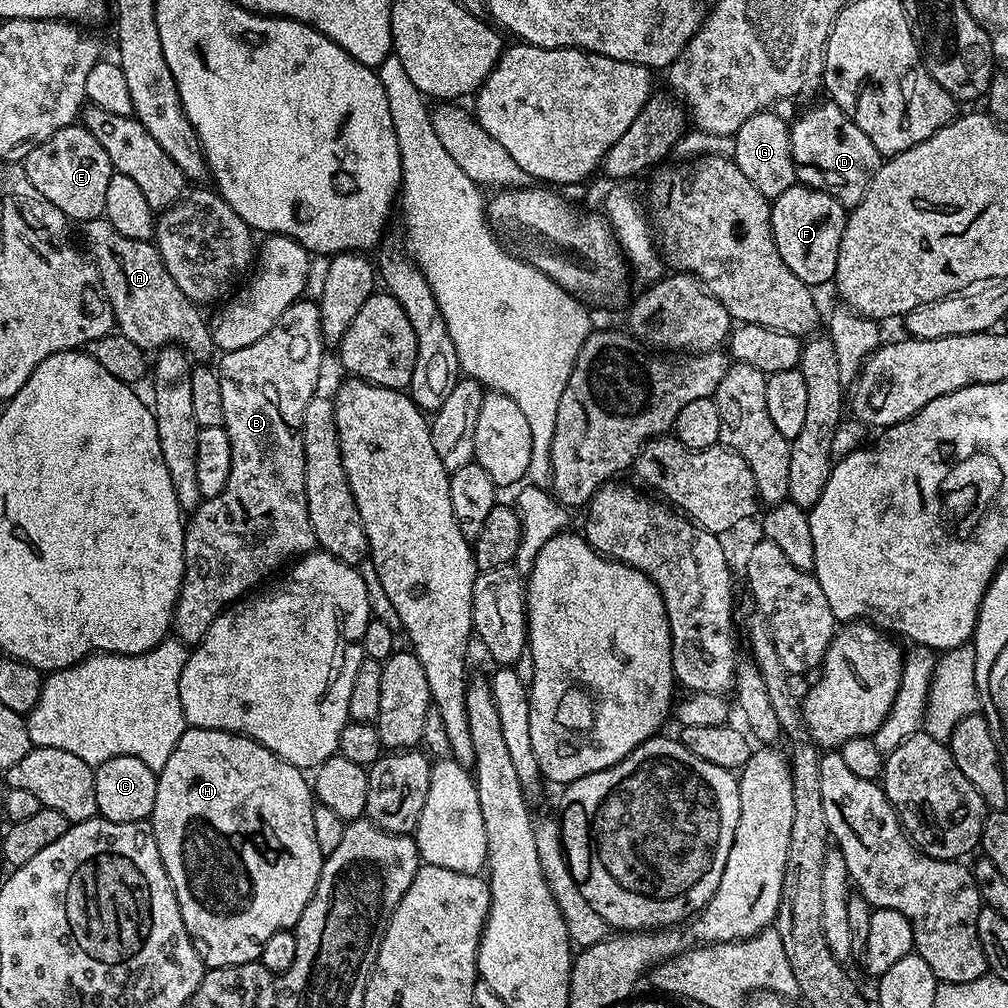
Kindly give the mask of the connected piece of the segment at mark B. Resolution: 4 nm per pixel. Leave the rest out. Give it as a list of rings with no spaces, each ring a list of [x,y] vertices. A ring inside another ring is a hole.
[[[308,299],[295,300],[289,308],[282,310],[280,321],[270,330],[266,330],[266,334],[262,334],[262,338],[258,338],[258,342],[250,342],[250,346],[242,346],[242,350],[230,350],[219,357],[221,360],[218,375],[222,386],[222,418],[224,419],[222,427],[230,438],[230,478],[217,496],[201,499],[195,512],[191,513],[186,520],[184,530],[184,581],[176,599],[176,608],[172,611],[171,626],[175,639],[182,641],[186,646],[199,644],[200,639],[206,634],[206,630],[210,630],[210,622],[214,622],[214,618],[218,618],[218,614],[233,602],[249,595],[257,586],[263,585],[265,583],[263,580],[271,572],[277,571],[276,573],[279,573],[289,562],[295,561],[317,547],[314,526],[310,526],[310,510],[306,506],[306,474],[304,473],[306,462],[304,461],[304,439],[300,433],[300,427],[302,426],[302,414],[306,414],[306,406],[312,401],[312,397],[317,395],[319,389],[316,387],[320,384],[320,367],[324,364],[326,347],[320,329],[319,303],[315,299]]]

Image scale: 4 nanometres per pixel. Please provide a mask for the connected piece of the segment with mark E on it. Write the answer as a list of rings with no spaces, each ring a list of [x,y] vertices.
[[[76,122],[67,124],[62,130],[50,134],[46,142],[34,146],[22,163],[26,178],[34,182],[34,190],[38,190],[42,198],[54,202],[54,206],[58,206],[69,221],[96,222],[104,216],[106,188],[114,169],[110,158],[106,158],[106,150],[98,146],[98,138],[94,138],[87,128]]]

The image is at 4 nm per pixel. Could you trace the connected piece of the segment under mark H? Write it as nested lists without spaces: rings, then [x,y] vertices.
[[[191,726],[185,727],[182,738],[178,738],[178,746],[174,746],[174,754],[166,758],[166,766],[157,775],[154,810],[150,817],[152,833],[162,854],[162,866],[166,866],[166,874],[174,886],[174,894],[182,910],[182,922],[193,940],[202,945],[204,963],[208,968],[225,968],[259,961],[262,946],[266,946],[266,941],[271,935],[295,929],[302,918],[302,910],[306,910],[318,886],[318,878],[322,874],[325,858],[322,850],[318,850],[318,838],[314,838],[314,810],[316,809],[314,788],[309,777],[307,780],[304,776],[307,775],[301,769],[278,758],[270,750],[266,750],[266,746],[254,742],[249,736],[239,736],[237,732]]]

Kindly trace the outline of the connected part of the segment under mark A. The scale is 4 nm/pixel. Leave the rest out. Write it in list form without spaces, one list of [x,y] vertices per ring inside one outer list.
[[[96,222],[89,228],[90,256],[100,272],[100,284],[120,333],[145,350],[182,346],[189,357],[207,361],[204,359],[214,352],[209,321],[204,321],[203,311],[178,290],[178,282],[170,278],[155,243],[124,237],[107,222]]]

